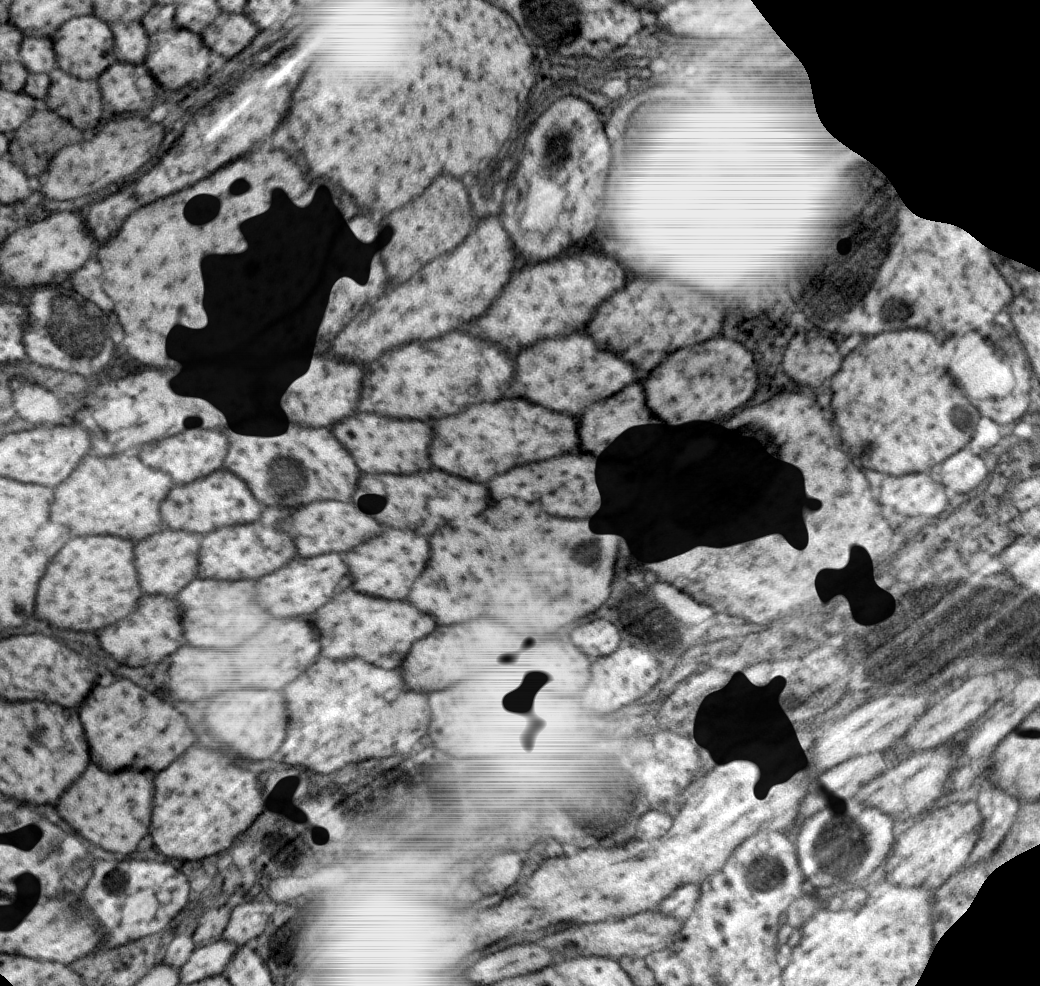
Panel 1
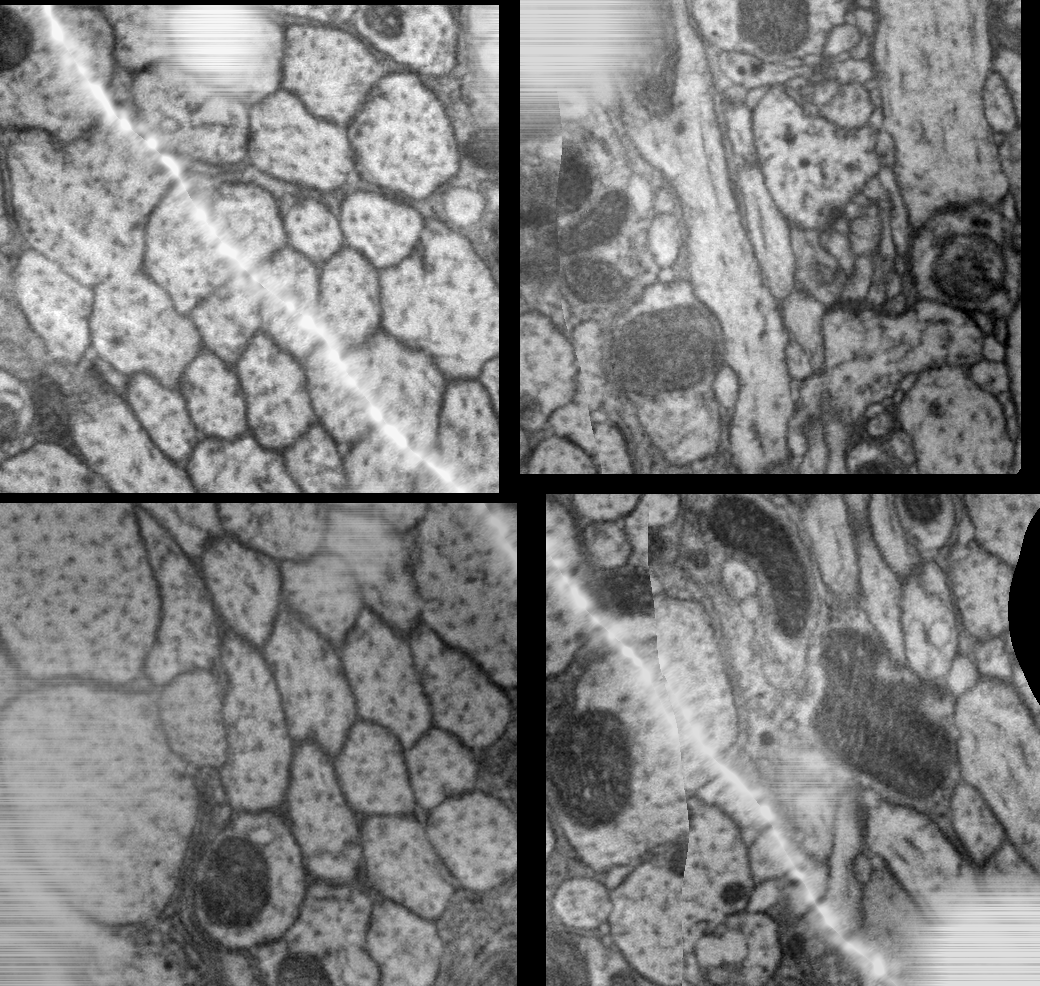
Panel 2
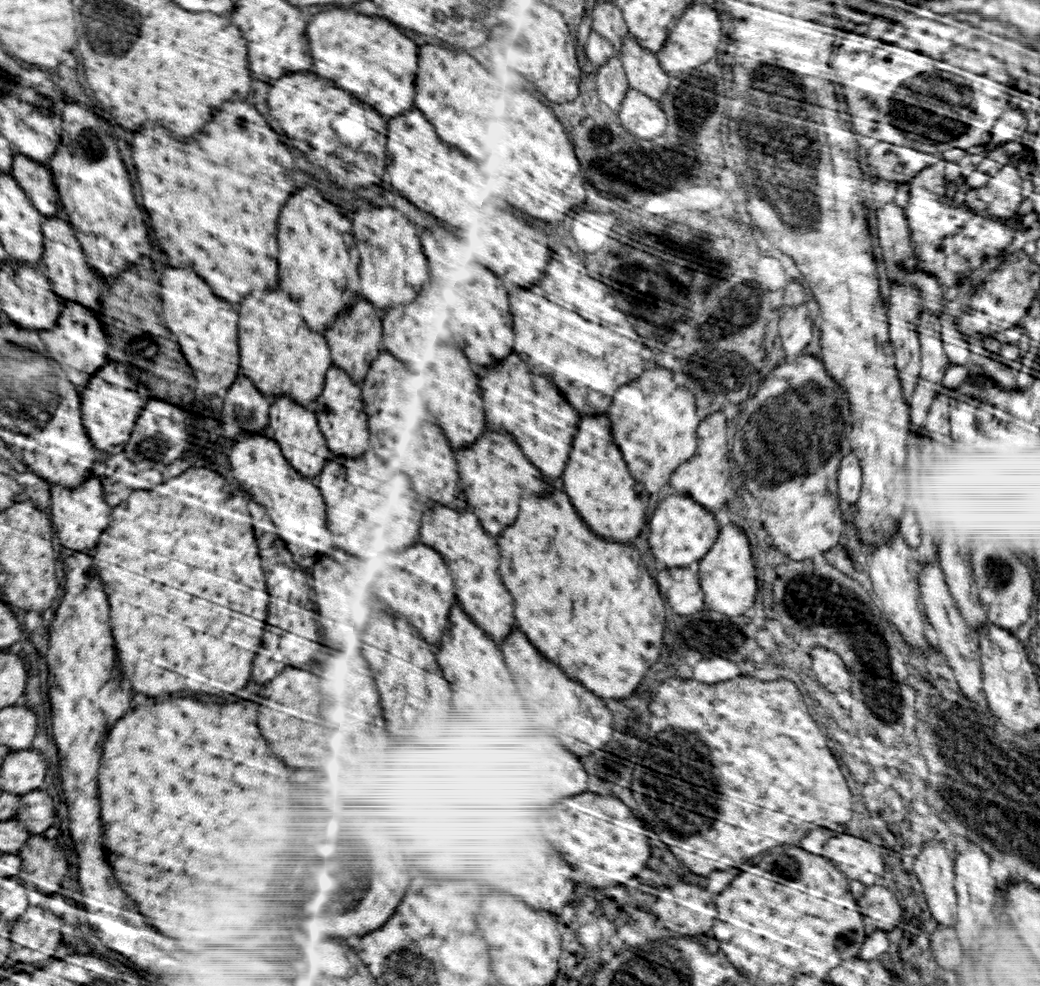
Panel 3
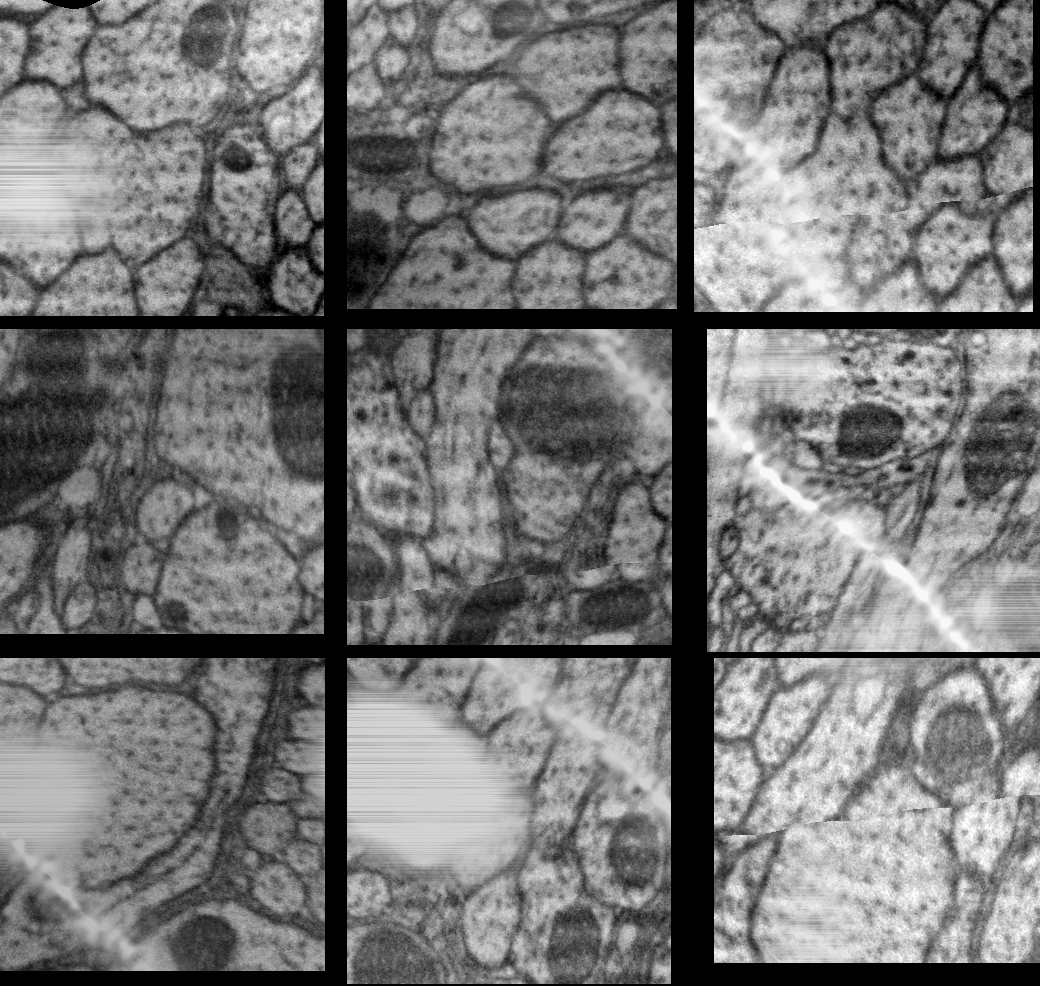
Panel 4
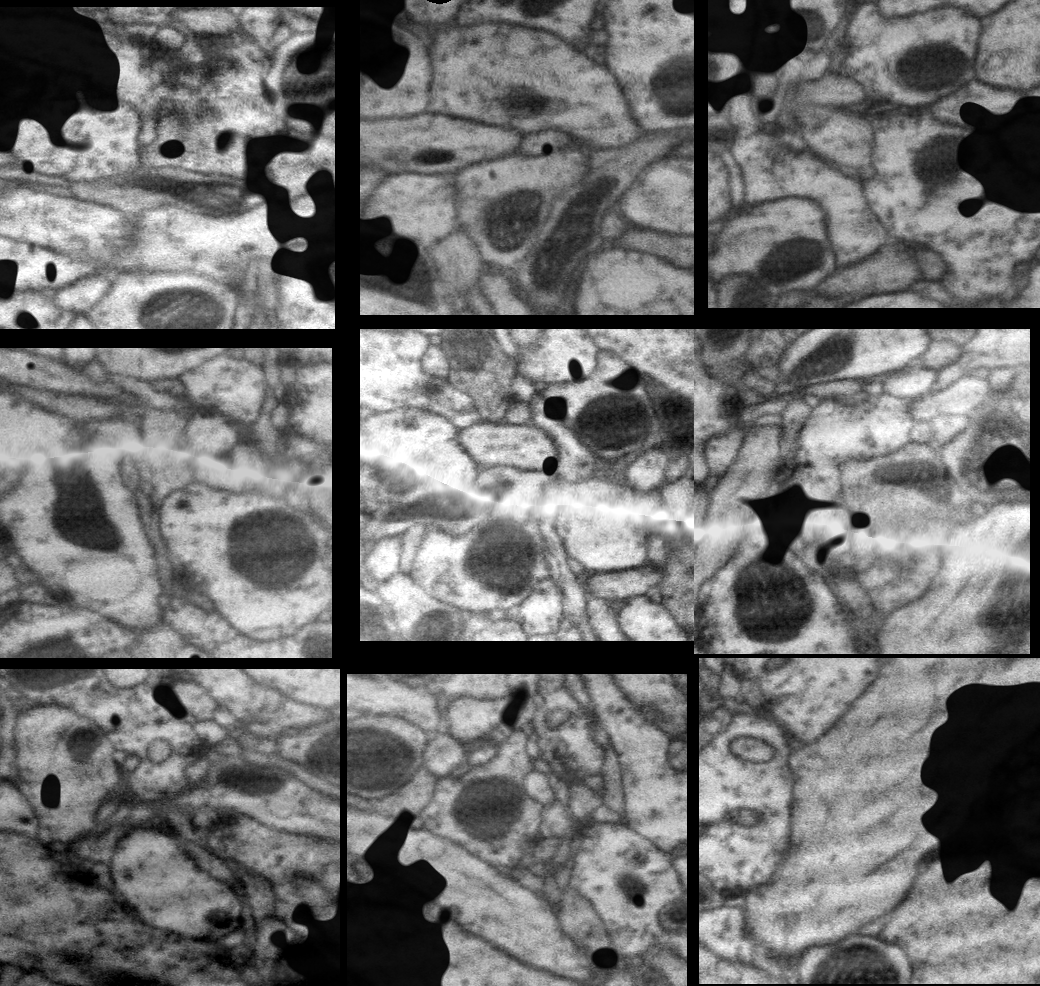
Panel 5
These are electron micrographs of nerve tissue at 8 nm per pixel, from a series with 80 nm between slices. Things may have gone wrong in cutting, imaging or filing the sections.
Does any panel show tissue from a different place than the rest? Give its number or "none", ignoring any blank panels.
5

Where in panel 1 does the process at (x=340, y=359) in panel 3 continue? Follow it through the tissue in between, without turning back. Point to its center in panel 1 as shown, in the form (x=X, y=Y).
(x=168, y=561)

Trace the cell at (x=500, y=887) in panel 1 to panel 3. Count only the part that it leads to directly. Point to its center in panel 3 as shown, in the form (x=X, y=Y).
(x=796, y=328)

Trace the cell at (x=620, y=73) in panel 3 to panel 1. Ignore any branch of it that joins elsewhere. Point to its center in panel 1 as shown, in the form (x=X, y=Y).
(x=211, y=927)

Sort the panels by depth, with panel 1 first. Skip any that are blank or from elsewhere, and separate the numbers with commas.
1, 4, 2, 3

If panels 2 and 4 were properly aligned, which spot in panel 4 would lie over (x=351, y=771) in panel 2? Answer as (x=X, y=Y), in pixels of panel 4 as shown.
(x=537, y=759)

